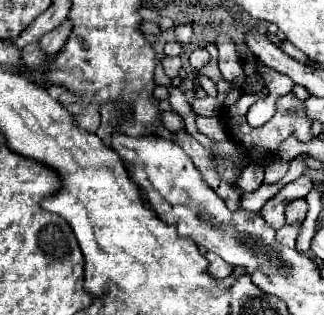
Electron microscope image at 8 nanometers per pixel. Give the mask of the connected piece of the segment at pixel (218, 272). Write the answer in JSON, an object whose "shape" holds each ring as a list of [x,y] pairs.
{"shape":[[[208,252],[206,260],[208,260],[208,270],[210,270],[212,278],[228,278],[232,274],[232,268],[214,252]]]}

